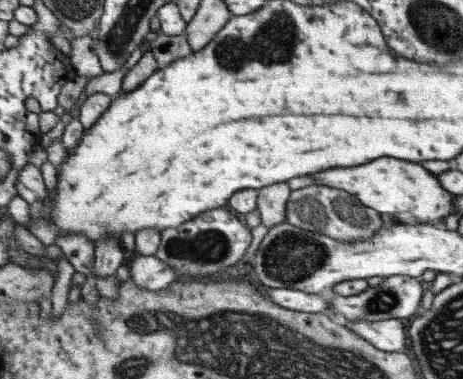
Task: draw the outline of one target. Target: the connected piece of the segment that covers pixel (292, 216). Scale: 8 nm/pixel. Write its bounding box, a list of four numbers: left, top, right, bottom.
[286,184,384,241]

